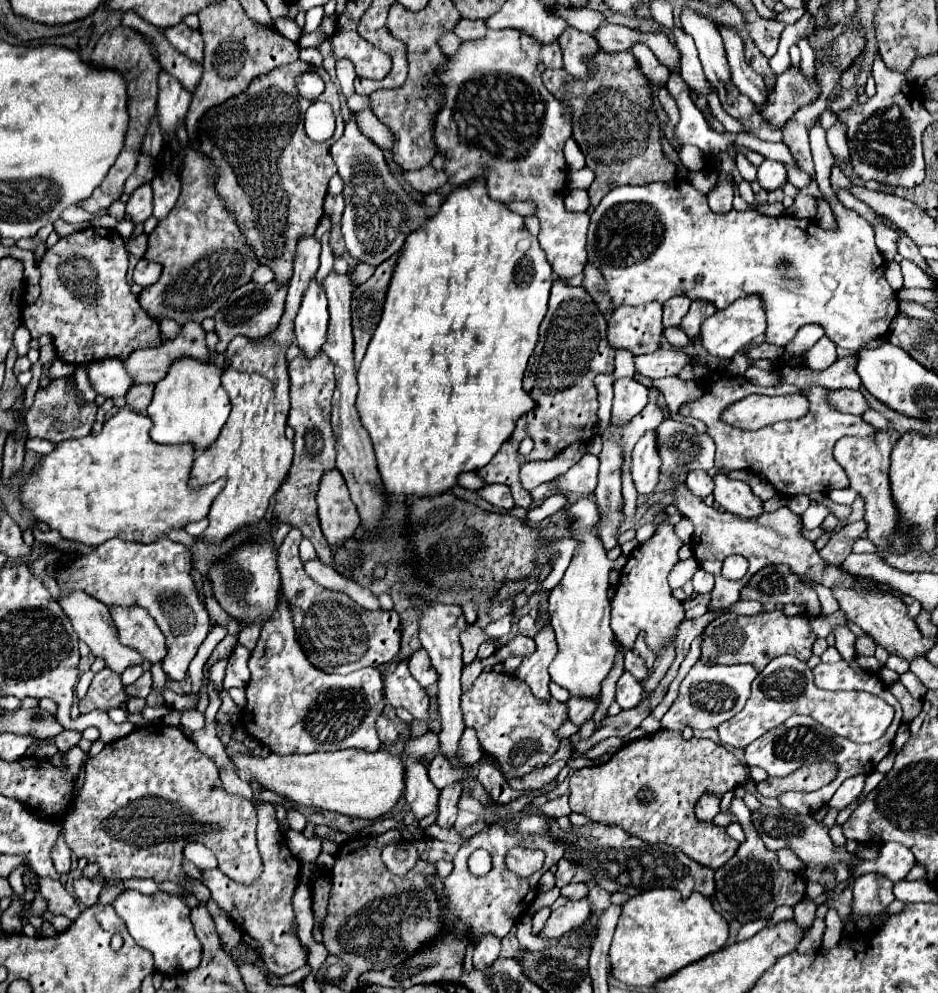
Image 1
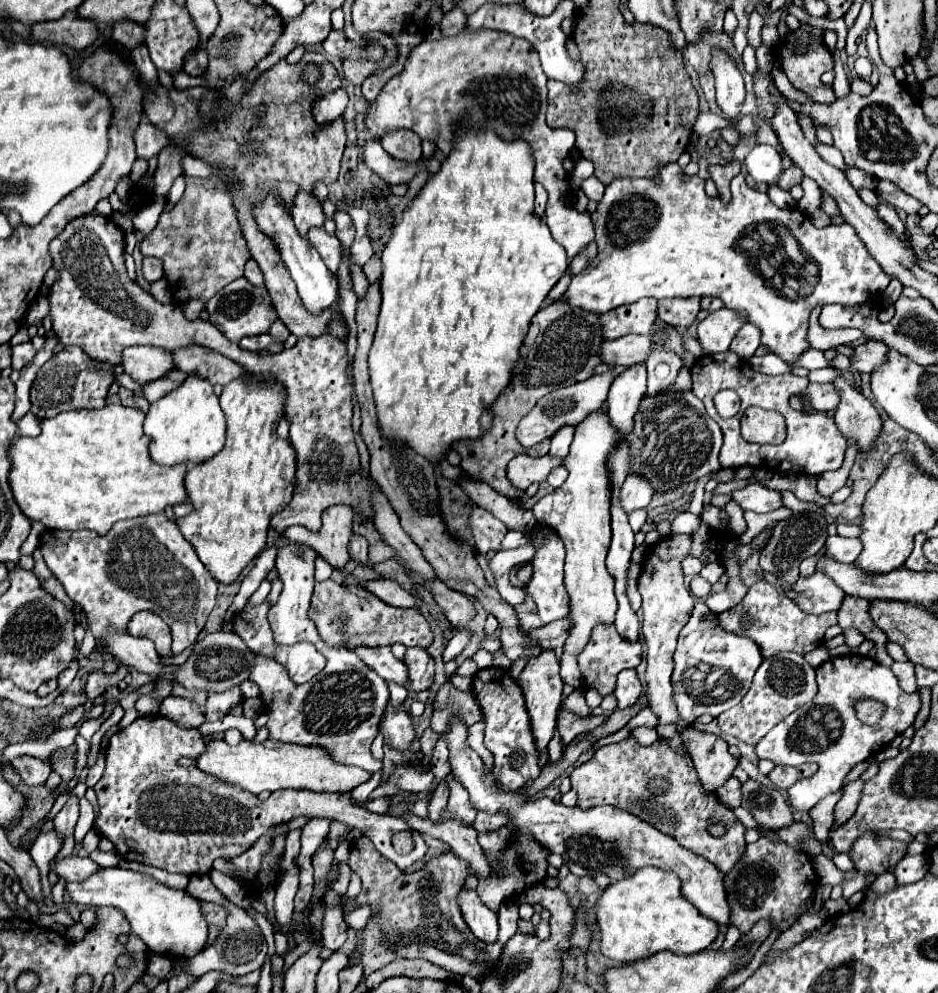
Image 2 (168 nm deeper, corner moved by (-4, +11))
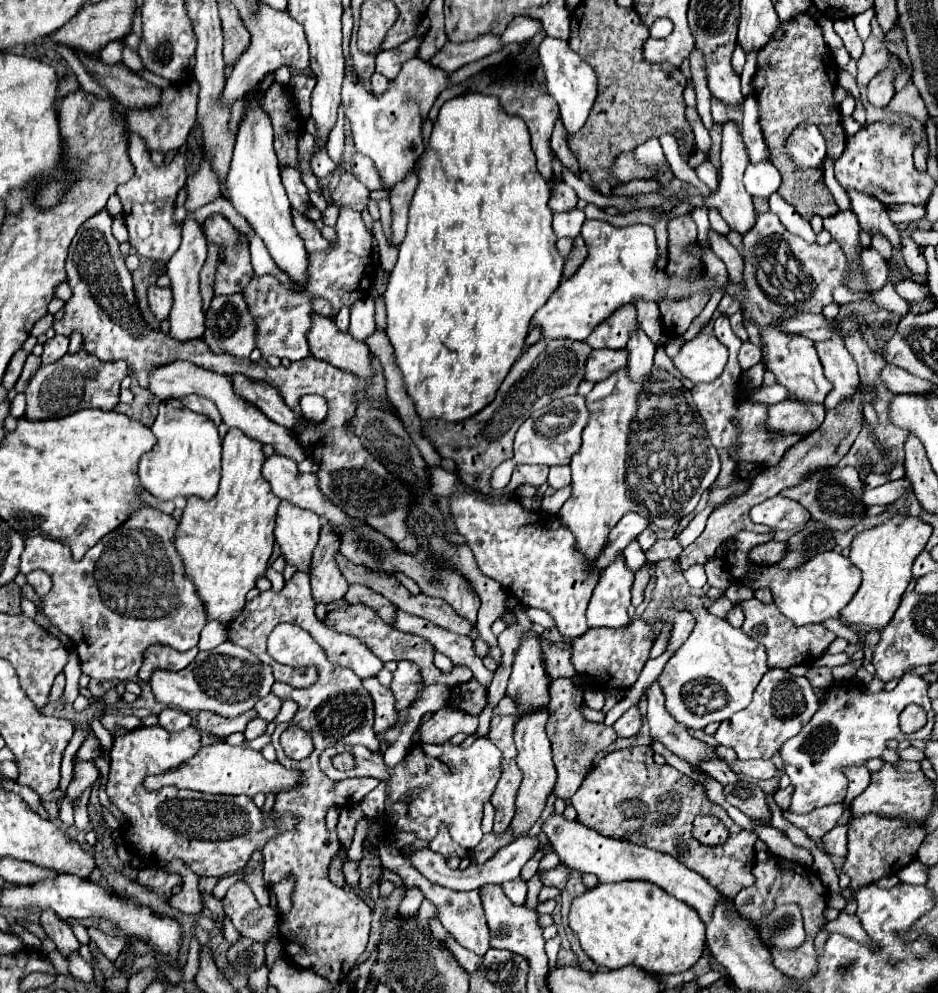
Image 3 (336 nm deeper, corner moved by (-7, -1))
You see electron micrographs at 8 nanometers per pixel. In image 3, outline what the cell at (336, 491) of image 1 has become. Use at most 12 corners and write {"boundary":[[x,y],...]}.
{"boundary":[[326,522],[310,564],[316,604],[342,600],[348,582],[334,560],[340,538]]}

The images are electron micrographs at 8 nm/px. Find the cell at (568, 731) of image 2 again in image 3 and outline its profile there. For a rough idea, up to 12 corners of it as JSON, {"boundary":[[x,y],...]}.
{"boundary":[[570,678],[552,680],[546,734],[568,800],[618,736],[572,706]]}

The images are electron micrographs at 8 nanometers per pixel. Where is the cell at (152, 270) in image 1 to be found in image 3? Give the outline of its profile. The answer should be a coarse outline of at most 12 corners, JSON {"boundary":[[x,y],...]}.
{"boundary":[[148,288],[152,314],[164,322],[172,308],[170,288]]}

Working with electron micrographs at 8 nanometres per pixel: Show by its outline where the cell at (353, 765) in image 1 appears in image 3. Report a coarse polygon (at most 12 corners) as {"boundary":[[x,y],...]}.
{"boundary":[[226,742],[202,746],[164,786],[254,798],[296,786],[300,772],[258,750]]}

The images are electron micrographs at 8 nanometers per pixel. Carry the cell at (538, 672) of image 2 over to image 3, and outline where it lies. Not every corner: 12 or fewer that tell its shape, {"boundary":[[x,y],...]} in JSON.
{"boundary":[[546,708],[516,722],[524,778],[510,822],[514,840],[540,818],[556,784]]}

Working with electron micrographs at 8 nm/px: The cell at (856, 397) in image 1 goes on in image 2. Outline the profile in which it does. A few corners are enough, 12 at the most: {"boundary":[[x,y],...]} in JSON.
{"boundary":[[831,382],[809,384],[817,411],[835,410],[839,394]]}

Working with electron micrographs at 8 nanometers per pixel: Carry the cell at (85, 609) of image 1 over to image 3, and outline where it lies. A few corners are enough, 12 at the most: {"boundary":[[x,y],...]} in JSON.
{"boundary":[[224,642],[150,678],[158,702],[236,718],[270,694],[272,668]]}

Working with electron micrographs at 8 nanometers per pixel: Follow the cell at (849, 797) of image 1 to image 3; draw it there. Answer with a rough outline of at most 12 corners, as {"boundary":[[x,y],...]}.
{"boundary":[[836,826],[824,838],[830,856],[846,856],[848,826]]}

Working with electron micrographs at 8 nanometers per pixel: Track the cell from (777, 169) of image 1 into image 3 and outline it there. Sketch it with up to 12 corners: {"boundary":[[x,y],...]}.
{"boundary":[[770,162],[748,164],[744,186],[752,196],[780,188],[780,172]]}

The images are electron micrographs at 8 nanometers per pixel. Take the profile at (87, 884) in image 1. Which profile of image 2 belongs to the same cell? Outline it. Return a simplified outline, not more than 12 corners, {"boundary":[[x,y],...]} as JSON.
{"boundary":[[69,856],[55,864],[57,876],[83,882],[99,872],[91,858]]}

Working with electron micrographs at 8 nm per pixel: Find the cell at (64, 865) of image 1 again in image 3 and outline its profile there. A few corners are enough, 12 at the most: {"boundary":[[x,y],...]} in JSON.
{"boundary":[[72,760],[68,798],[74,802],[96,778],[94,762]]}

